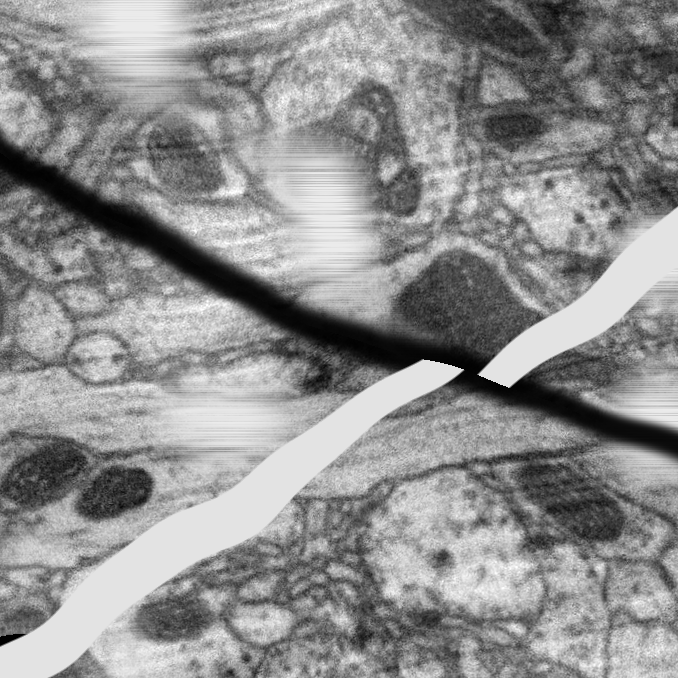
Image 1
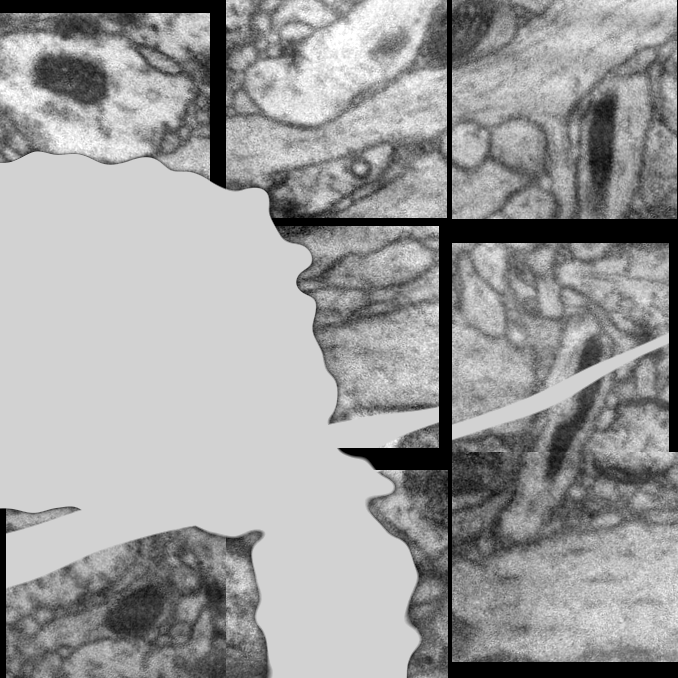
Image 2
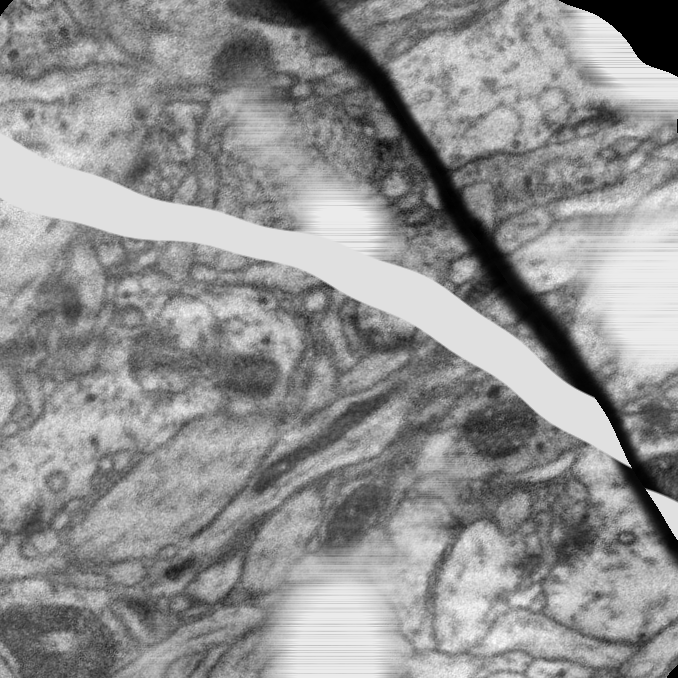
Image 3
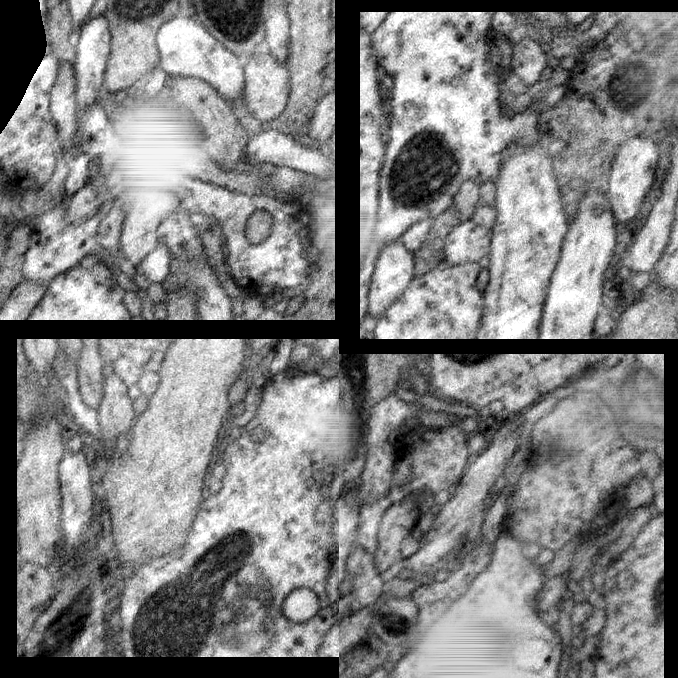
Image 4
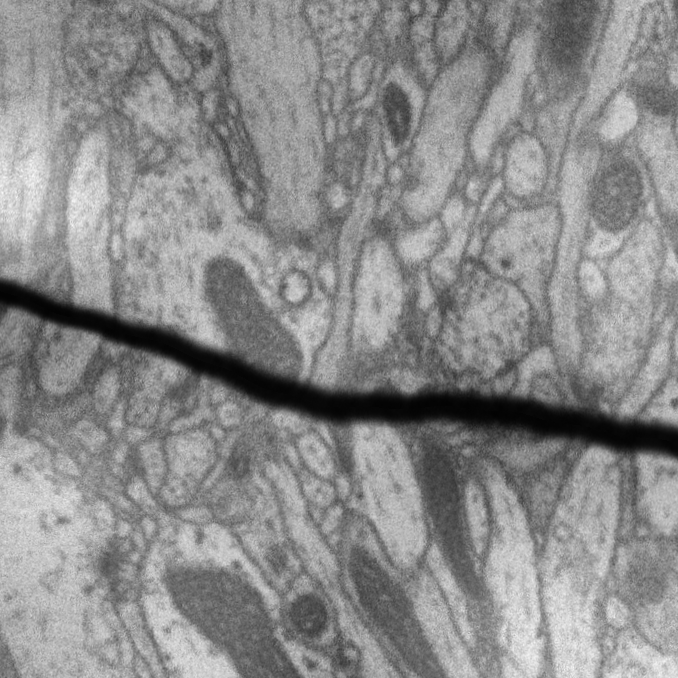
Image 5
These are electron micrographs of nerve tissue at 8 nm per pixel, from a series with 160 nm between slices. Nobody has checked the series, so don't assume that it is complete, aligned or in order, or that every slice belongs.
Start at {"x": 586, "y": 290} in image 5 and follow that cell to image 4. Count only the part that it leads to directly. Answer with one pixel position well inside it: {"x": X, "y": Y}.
{"x": 140, "y": 235}

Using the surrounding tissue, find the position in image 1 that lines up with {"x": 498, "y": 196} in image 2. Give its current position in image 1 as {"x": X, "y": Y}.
{"x": 80, "y": 309}

